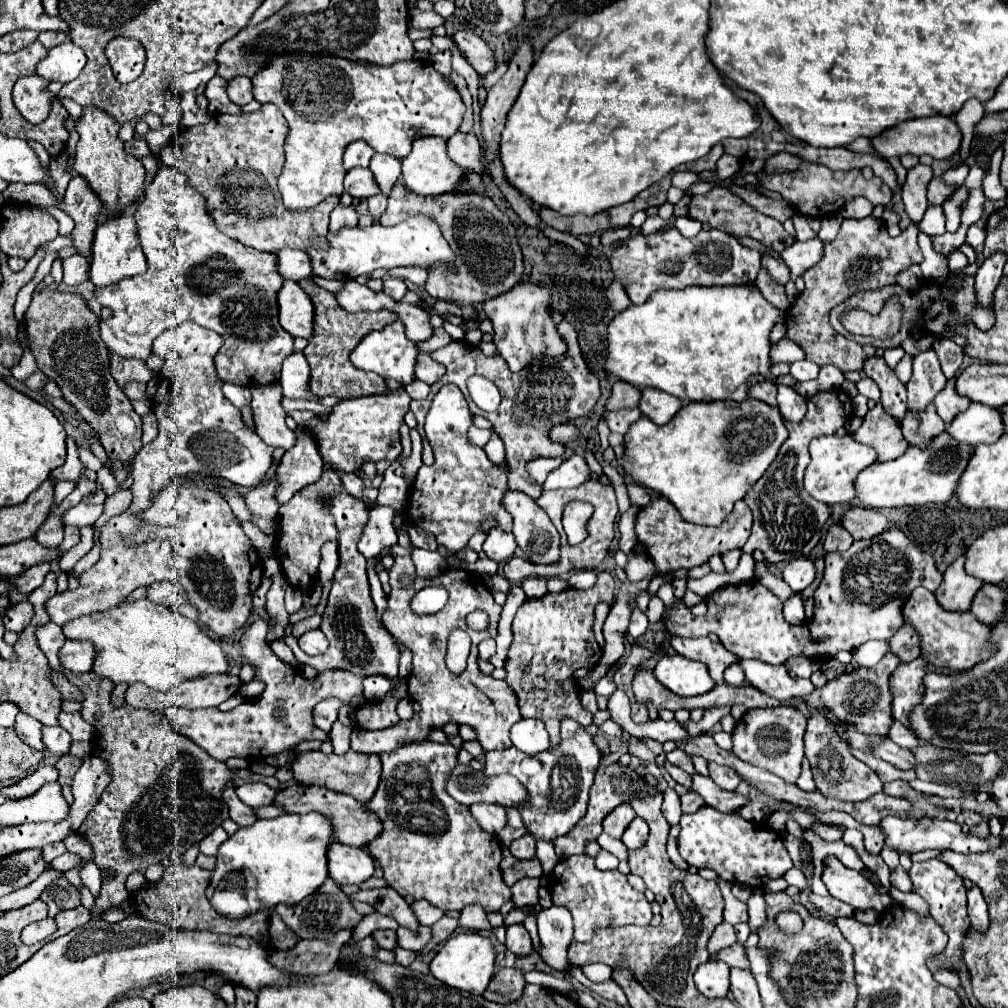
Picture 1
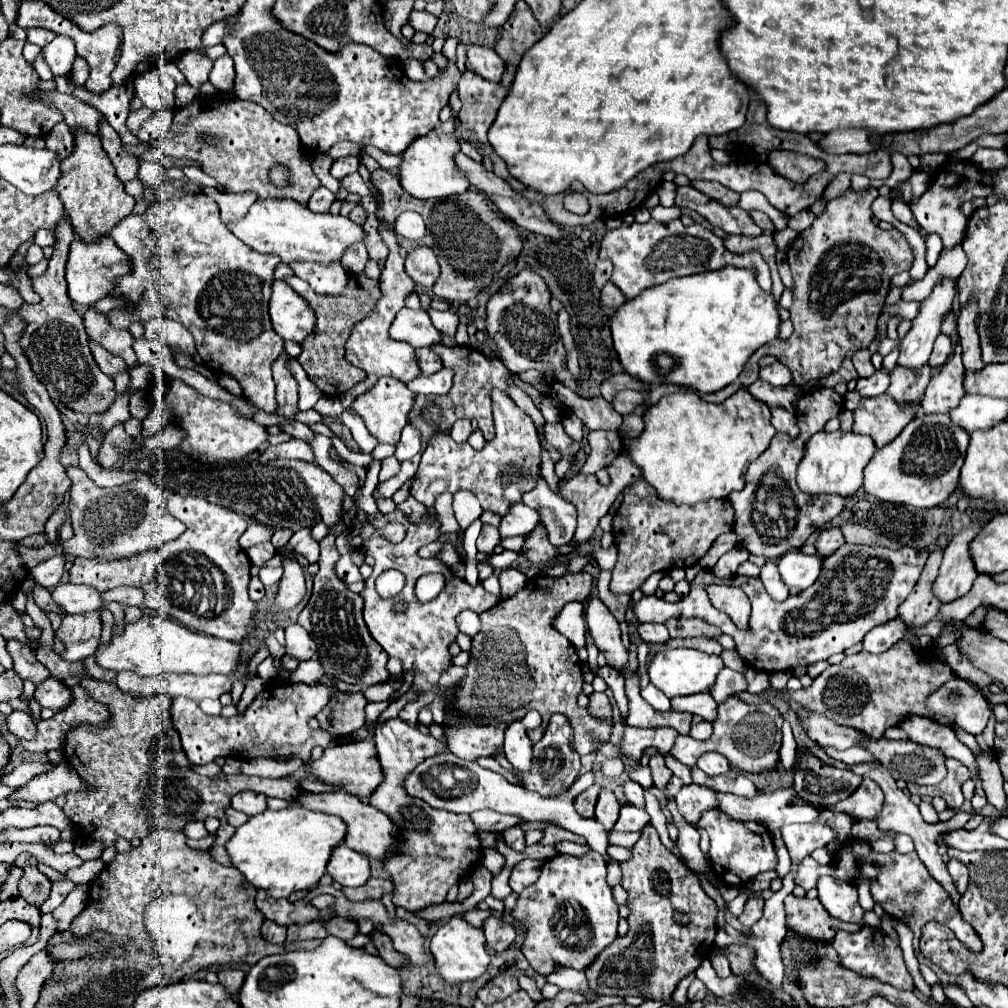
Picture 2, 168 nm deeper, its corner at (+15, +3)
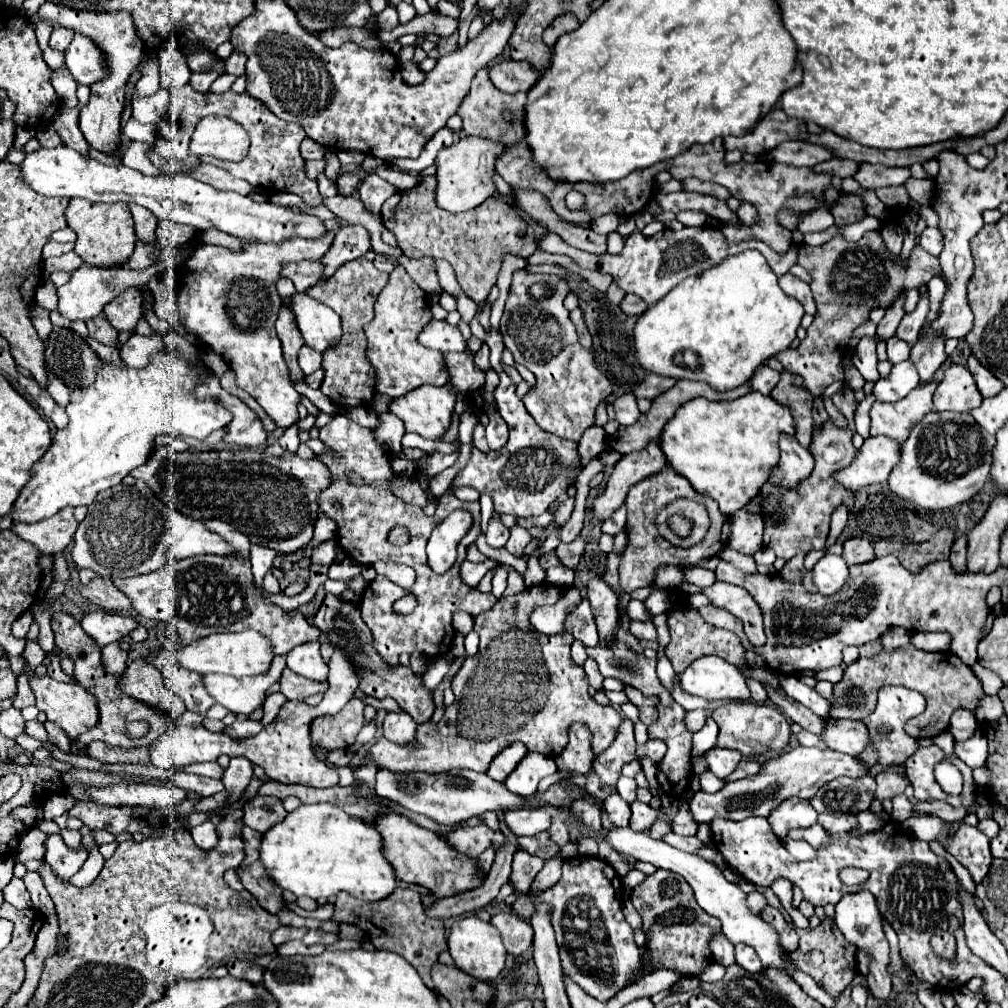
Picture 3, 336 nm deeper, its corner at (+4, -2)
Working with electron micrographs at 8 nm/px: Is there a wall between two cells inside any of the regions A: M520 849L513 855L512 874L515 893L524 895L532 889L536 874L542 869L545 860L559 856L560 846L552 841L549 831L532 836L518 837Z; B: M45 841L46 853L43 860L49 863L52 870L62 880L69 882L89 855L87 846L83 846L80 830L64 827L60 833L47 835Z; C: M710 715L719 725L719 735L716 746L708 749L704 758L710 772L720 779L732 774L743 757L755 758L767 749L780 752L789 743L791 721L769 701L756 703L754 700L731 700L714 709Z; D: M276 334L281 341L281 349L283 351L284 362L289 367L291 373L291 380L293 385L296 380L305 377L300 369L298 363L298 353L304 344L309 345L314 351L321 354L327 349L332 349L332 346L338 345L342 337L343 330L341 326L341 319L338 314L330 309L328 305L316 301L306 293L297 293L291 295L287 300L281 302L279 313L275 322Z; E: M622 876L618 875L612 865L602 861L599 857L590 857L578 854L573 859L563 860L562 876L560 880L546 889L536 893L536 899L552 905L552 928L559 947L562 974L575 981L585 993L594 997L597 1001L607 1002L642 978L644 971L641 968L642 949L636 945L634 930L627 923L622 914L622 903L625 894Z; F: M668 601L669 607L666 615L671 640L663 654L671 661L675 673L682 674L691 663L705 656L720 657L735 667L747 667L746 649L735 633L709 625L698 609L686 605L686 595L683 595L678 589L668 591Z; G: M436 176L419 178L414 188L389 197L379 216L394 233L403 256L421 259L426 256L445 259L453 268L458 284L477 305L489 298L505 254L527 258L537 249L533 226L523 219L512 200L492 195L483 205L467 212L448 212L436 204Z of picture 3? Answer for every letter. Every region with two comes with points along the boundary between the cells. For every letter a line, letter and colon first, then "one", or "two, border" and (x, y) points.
A: two, border (520, 848), (532, 854), (544, 860)
B: two, border (60, 832), (63, 840), (71, 847), (81, 845)
C: two, border (716, 746), (735, 748), (743, 756)
D: two, border (288, 299), (294, 314), (295, 324), (305, 343)
E: one
F: one
G: one

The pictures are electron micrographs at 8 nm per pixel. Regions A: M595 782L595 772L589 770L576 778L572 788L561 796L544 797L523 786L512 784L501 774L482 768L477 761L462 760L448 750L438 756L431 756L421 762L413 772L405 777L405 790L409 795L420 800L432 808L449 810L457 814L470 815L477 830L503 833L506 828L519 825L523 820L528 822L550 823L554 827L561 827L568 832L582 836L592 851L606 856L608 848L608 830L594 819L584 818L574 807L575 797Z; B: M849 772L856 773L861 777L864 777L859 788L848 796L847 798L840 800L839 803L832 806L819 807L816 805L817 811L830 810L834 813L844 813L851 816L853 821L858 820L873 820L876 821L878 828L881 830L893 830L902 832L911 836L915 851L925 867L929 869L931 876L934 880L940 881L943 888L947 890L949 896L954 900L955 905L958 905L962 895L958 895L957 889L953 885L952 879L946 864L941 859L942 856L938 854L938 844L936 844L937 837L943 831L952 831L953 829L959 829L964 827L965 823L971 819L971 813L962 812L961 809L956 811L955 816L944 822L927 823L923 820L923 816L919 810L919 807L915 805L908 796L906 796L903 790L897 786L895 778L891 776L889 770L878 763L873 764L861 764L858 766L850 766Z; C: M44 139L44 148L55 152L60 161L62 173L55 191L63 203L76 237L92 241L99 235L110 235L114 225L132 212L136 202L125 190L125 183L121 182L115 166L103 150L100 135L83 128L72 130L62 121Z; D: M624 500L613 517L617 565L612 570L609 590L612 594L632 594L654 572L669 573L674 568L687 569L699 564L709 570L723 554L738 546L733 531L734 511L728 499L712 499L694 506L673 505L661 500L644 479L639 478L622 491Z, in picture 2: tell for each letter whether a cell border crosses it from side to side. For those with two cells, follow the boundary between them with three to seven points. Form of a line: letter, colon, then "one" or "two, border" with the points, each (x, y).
A: two, border (470, 815), (477, 809), (488, 808), (501, 813), (516, 815), (521, 821)
B: two, border (864, 778), (872, 779), (883, 792), (883, 803), (875, 818), (876, 820)
C: two, border (72, 130), (72, 149), (60, 161)
D: two, border (732, 531), (722, 534), (700, 558), (698, 563)

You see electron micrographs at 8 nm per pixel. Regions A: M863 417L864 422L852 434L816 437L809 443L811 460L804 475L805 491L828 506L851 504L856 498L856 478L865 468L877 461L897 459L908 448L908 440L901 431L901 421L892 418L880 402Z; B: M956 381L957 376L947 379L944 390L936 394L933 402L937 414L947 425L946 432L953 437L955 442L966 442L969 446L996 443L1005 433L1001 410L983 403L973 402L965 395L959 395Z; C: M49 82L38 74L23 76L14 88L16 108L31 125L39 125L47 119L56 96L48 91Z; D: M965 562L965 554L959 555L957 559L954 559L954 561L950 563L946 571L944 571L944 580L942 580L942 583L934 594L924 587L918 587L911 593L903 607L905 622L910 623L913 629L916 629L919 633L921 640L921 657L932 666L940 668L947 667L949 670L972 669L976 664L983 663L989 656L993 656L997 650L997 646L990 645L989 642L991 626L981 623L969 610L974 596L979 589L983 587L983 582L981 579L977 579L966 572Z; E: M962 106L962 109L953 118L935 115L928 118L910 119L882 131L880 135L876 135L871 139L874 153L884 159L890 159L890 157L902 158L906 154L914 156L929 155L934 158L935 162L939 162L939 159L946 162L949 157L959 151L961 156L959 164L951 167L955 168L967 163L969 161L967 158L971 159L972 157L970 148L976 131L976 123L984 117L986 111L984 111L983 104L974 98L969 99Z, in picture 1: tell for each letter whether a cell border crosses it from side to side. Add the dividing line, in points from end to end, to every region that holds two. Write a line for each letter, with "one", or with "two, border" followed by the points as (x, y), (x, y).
A: two, border (851, 434), (857, 441), (871, 446), (875, 450), (877, 460)
B: two, border (973, 402), (960, 412), (948, 426)
C: one
D: two, border (934, 594), (937, 602), (945, 610), (969, 610)
E: two, border (953, 116), (953, 121), (961, 133), (959, 150)

